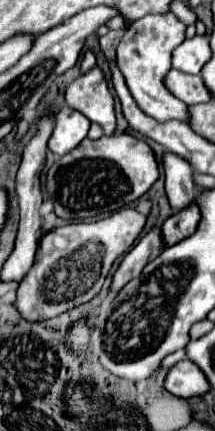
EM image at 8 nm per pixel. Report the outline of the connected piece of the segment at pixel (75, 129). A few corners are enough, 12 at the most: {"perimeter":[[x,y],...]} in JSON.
{"perimeter":[[63,106],[55,114],[49,150],[57,156],[73,150],[91,122]]}

